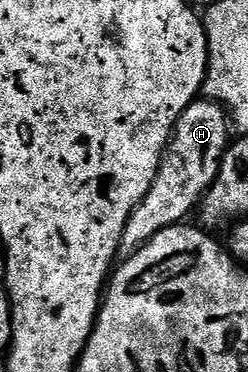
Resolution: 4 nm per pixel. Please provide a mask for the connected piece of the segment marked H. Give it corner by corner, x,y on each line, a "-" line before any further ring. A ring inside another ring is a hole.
207,97
189,105
182,117
178,117
176,129
160,158
154,185
150,185
150,193
146,193
146,197
142,197
140,204
130,213
130,221
120,242
121,256
133,255
143,243
154,237
154,233
183,224
187,220
184,218
197,210
200,200
207,195
208,188
216,179
224,152
228,150
228,131
230,120
227,111

